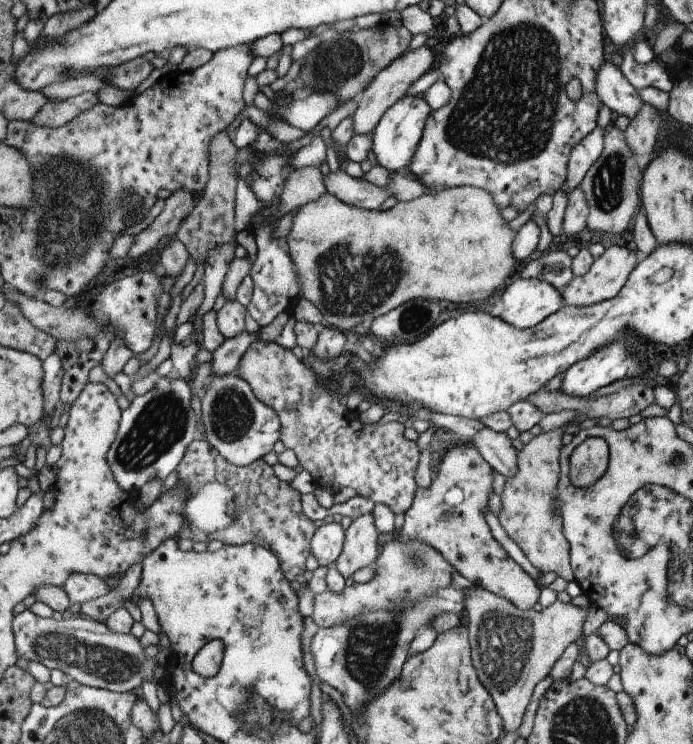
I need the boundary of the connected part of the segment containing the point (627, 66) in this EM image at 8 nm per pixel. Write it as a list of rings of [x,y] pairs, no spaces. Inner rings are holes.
[[[627,50],[623,56],[623,64],[621,64],[621,72],[623,76],[635,86],[635,88],[659,88],[663,92],[671,92],[673,88],[673,78],[667,72],[667,68],[661,62],[643,62],[639,64],[635,60],[635,52]]]

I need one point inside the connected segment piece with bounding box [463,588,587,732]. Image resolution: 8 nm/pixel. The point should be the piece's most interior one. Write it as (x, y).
(512, 650)

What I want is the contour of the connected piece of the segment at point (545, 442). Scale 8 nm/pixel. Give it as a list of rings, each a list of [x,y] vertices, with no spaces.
[[[551,430],[531,438],[521,452],[517,452],[519,472],[507,478],[501,494],[499,524],[507,536],[525,552],[529,562],[543,574],[557,574],[565,582],[571,582],[573,570],[569,562],[569,542],[561,532],[559,516],[553,508],[553,498],[559,482],[559,454],[561,454],[561,430]]]

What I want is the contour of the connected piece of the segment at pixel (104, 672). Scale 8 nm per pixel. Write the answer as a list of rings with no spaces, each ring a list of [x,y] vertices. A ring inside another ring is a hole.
[[[27,608],[25,612],[15,616],[15,634],[17,634],[17,650],[21,658],[41,662],[49,670],[57,668],[65,672],[71,680],[81,682],[89,688],[101,688],[101,690],[111,690],[119,694],[133,694],[133,692],[139,692],[143,680],[153,680],[155,666],[159,666],[155,658],[145,656],[145,650],[139,638],[135,638],[133,634],[117,634],[107,626],[107,622],[95,622],[87,616],[77,616],[71,620],[55,620],[55,618],[43,618]]]

